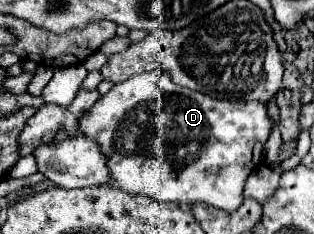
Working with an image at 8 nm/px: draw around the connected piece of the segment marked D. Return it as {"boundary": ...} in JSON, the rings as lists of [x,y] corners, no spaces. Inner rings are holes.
{"boundary":[[[148,71],[116,83],[78,119],[80,133],[96,141],[102,155],[106,155],[110,171],[108,187],[116,187],[132,195],[148,195],[160,203],[180,201],[182,205],[190,205],[194,201],[202,201],[224,211],[240,207],[244,181],[258,165],[254,159],[262,159],[264,143],[268,141],[274,125],[276,123],[268,115],[266,103],[236,103],[214,99],[188,87],[182,89],[172,83],[166,71]]]}

